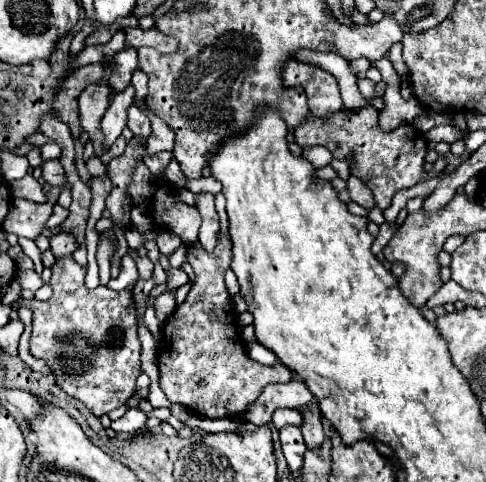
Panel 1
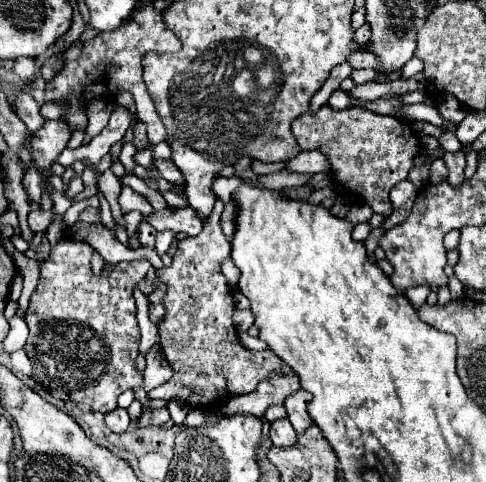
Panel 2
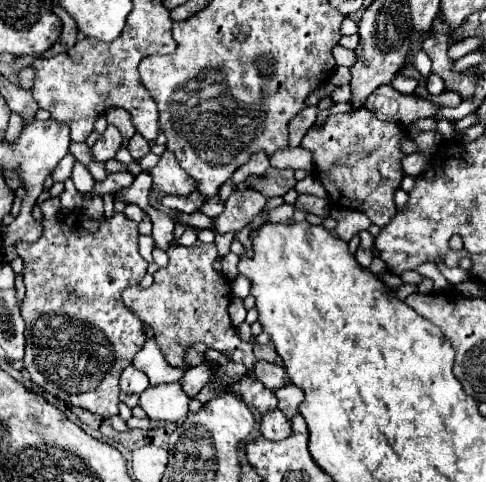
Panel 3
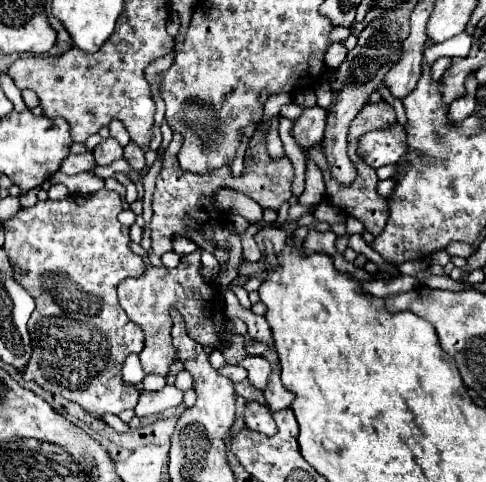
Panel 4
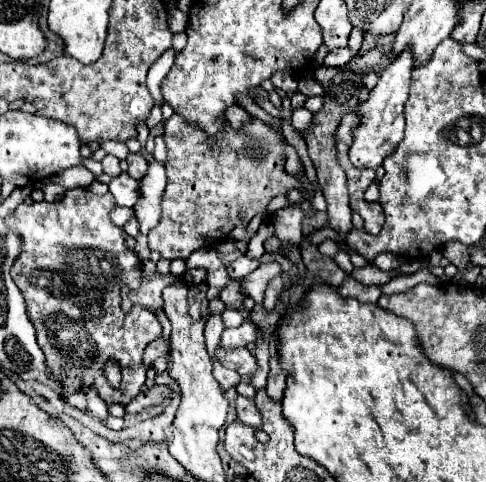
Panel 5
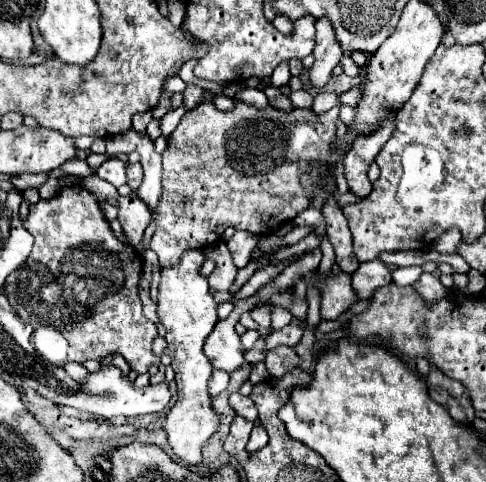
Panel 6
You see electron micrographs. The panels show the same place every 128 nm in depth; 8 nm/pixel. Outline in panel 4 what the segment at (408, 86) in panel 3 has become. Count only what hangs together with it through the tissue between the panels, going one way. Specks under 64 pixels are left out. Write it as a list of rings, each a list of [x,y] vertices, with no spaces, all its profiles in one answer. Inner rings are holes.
[[[441,57],[431,65],[431,76],[434,81],[440,81],[445,70],[451,65],[451,57]]]

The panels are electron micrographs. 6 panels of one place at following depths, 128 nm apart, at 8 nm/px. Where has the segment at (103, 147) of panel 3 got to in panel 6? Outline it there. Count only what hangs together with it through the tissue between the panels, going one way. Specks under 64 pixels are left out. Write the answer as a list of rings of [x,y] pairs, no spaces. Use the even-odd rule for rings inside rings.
[[[108,158],[108,160],[96,170],[96,174],[98,174],[102,180],[114,184],[116,188],[126,182],[126,166],[124,166],[124,162],[118,160],[118,158]]]

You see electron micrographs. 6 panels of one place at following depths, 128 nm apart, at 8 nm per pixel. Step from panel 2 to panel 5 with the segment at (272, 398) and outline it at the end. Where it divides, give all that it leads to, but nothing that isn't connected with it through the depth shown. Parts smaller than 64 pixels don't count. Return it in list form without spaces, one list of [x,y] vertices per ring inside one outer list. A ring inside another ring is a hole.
[[[216,348],[216,358],[226,366],[226,368],[232,368],[236,370],[242,380],[248,380],[256,374],[258,370],[258,362],[254,358],[254,354],[250,354],[246,348],[238,348],[238,350],[232,350],[232,352],[226,352],[226,350],[220,350]]]

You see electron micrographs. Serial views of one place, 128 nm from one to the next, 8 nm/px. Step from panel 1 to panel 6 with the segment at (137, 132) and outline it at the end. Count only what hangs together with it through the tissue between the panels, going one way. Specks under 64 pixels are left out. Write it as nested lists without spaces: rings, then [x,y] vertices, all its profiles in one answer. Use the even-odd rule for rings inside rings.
[[[140,162],[126,164],[126,174],[128,174],[128,186],[136,192],[136,188],[142,184],[142,168],[140,168]]]

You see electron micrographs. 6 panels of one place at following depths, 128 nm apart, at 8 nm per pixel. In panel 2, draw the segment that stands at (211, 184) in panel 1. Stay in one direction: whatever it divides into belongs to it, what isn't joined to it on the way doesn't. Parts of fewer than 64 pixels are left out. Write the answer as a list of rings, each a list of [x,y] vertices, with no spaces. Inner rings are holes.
[[[154,160],[156,164],[156,170],[180,192],[184,192],[184,180],[182,180],[182,172],[168,160]],[[218,176],[218,178],[214,180],[212,188],[214,188],[216,196],[218,196],[224,204],[228,204],[228,202],[230,202],[230,196],[232,196],[232,192],[238,188],[238,184],[242,184],[242,178],[238,178],[238,176],[232,176],[232,178],[222,178],[222,176]]]

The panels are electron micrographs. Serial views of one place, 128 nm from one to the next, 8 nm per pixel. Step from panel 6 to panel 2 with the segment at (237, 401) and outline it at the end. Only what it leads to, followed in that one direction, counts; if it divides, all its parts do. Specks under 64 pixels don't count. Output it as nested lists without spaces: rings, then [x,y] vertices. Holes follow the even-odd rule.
[[[288,418],[276,420],[272,424],[270,440],[274,442],[274,446],[280,446],[280,448],[292,448],[292,444],[296,444],[296,432],[294,432],[294,428],[292,428]]]

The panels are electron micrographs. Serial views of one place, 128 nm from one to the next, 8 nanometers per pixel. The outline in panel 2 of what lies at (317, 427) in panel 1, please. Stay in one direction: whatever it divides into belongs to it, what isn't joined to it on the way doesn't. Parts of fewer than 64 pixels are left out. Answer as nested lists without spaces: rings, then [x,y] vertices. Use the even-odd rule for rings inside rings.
[[[298,390],[296,394],[288,396],[286,402],[284,402],[284,408],[288,412],[288,420],[292,422],[294,430],[300,434],[304,430],[308,430],[314,422],[312,418],[308,416],[308,404],[310,404],[312,396],[310,392],[304,392],[304,390]]]

